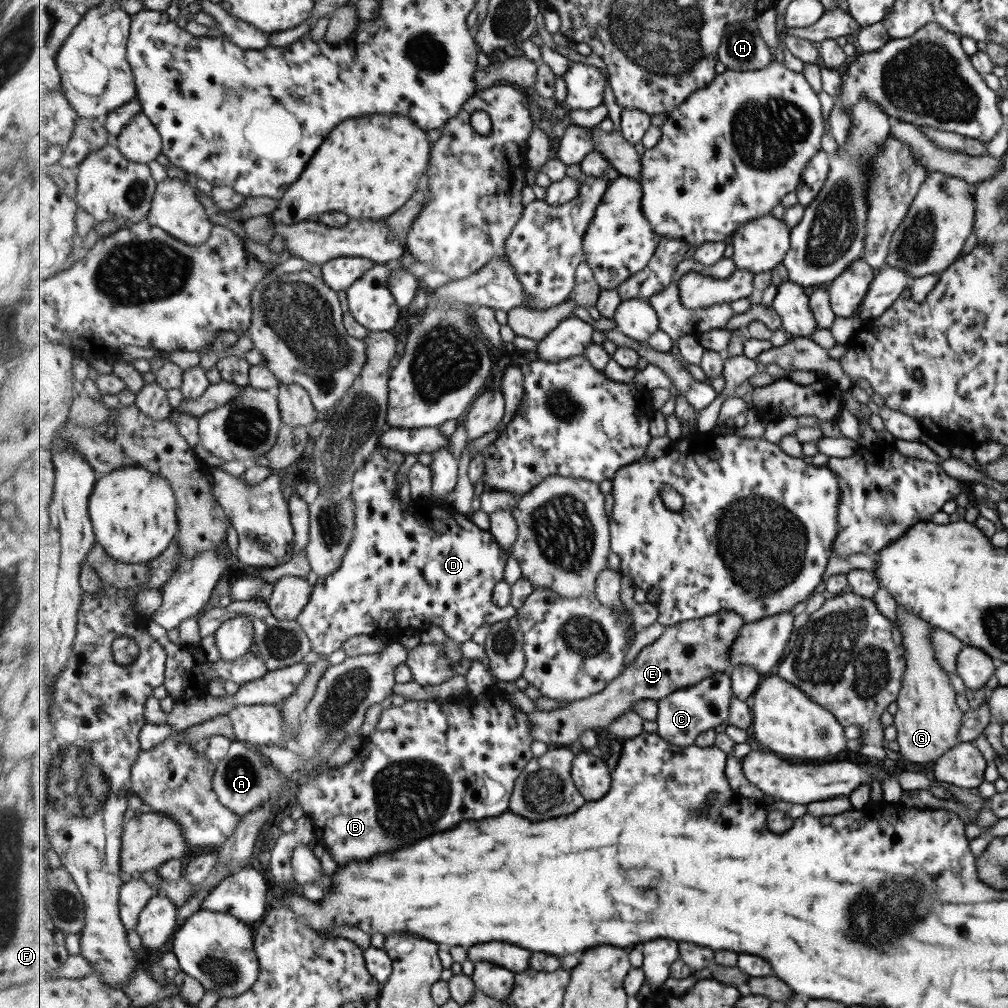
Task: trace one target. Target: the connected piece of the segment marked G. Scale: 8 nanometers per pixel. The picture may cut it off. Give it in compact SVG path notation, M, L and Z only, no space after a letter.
M896 605L892 614L902 636L902 658L904 669L896 696L897 710L892 716L896 730L898 752L909 763L935 762L949 747L958 742L956 734L962 712L955 705L955 692L949 685L947 673L934 657L930 639L930 626L916 614Z

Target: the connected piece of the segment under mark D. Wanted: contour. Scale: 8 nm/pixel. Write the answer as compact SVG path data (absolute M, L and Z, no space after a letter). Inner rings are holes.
M378 445L375 452L370 456L368 461L354 474L354 480L352 484L352 499L356 506L356 529L354 532L353 540L350 547L347 549L347 554L344 557L341 567L332 575L320 578L314 585L314 591L309 604L304 608L304 612L300 614L297 622L303 627L303 630L308 634L308 637L312 640L312 647L314 652L318 652L323 655L330 655L343 648L345 640L353 638L353 636L359 636L359 634L374 634L380 637L391 638L391 642L398 640L402 632L409 632L414 630L417 633L427 632L431 626L440 626L444 631L445 636L452 638L457 642L469 642L473 638L473 634L483 626L483 624L492 625L493 623L507 620L515 617L518 614L518 610L509 606L501 608L493 602L493 595L495 585L498 582L505 581L505 569L508 566L508 560L511 553L508 553L508 549L501 548L497 539L492 535L491 530L482 530L473 524L465 513L461 513L461 526L457 522L457 510L453 508L453 514L445 514L445 526L437 526L437 532L431 532L427 526L429 526L429 518L427 518L427 524L419 522L417 516L409 516L411 514L411 508L407 508L407 505L403 503L403 500L399 498L397 493L397 472L401 470L401 464L405 462L405 453L390 449L389 447L382 447Z

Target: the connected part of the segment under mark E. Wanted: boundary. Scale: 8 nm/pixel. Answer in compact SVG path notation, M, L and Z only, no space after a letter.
M724 610L709 617L691 619L673 626L667 626L661 638L657 642L643 648L637 655L637 658L627 666L620 676L599 694L594 694L586 699L572 701L569 706L562 706L555 710L538 710L537 712L529 713L534 740L543 741L547 744L552 742L558 744L558 746L569 745L571 742L580 740L581 735L589 729L600 730L608 728L621 715L632 711L633 702L637 702L637 700L649 698L658 702L662 698L673 694L673 692L677 692L677 690L699 684L699 682L715 676L717 673L731 672L730 650L745 623L746 620L737 612Z

